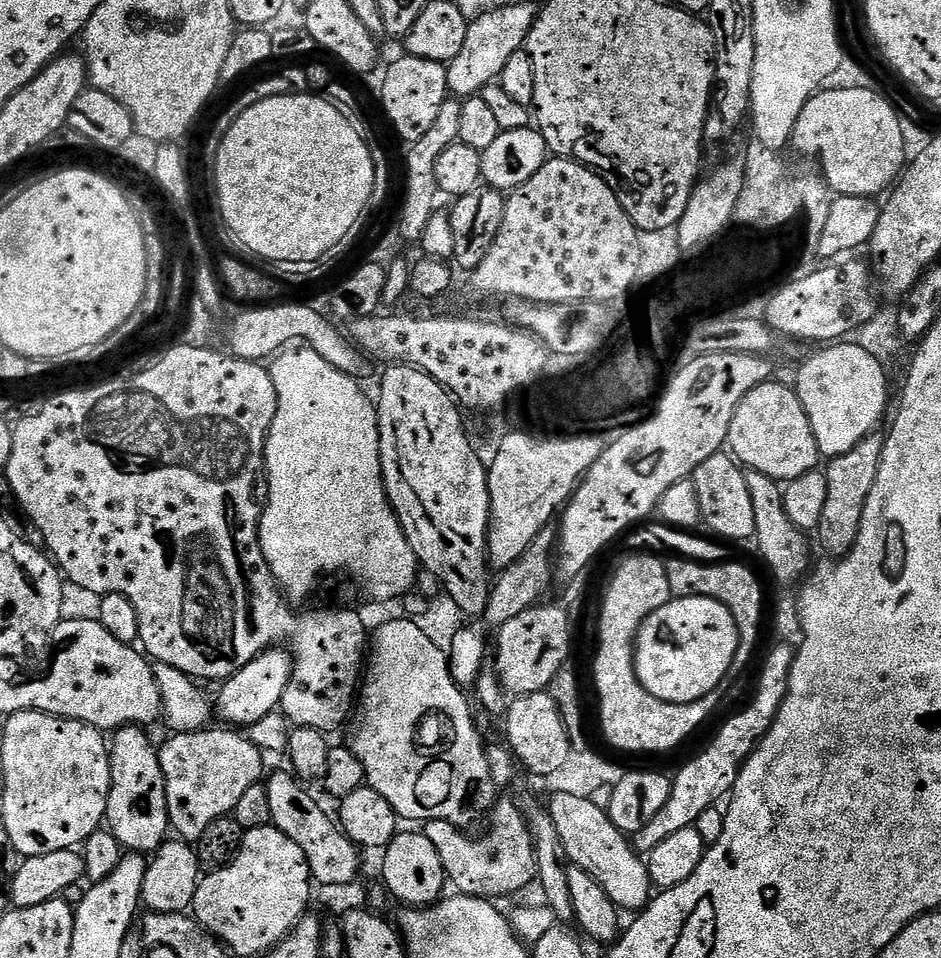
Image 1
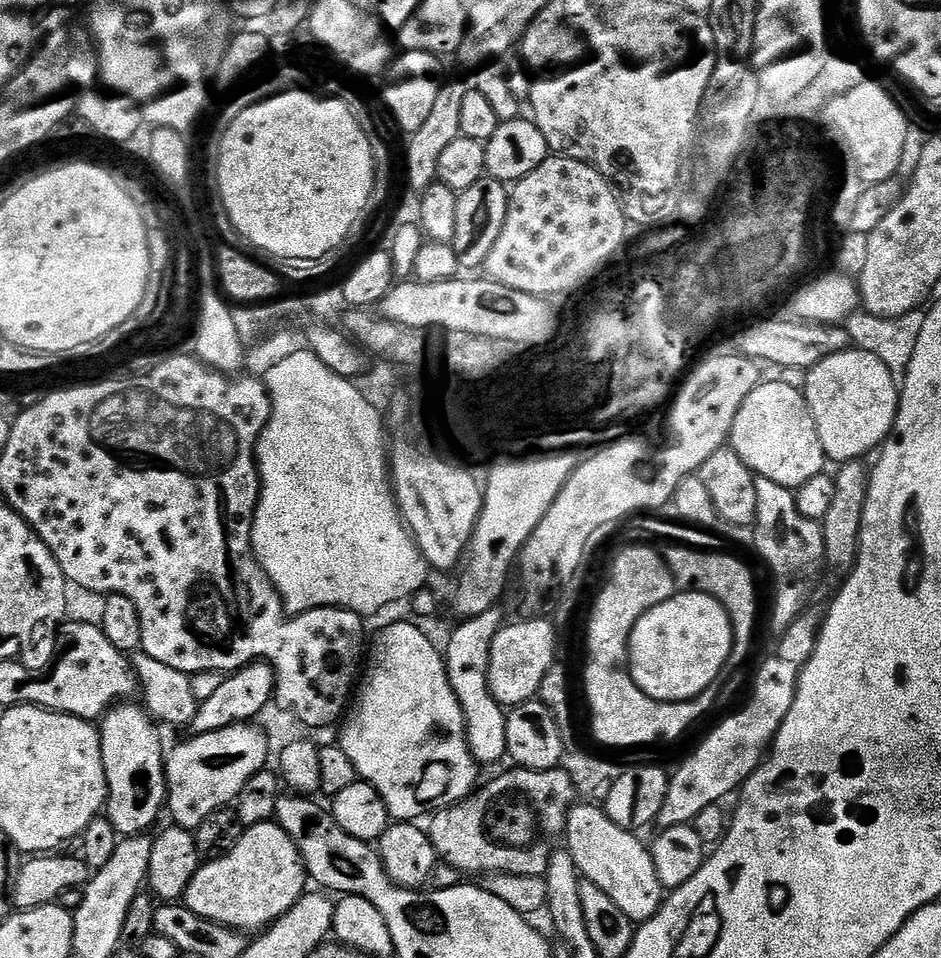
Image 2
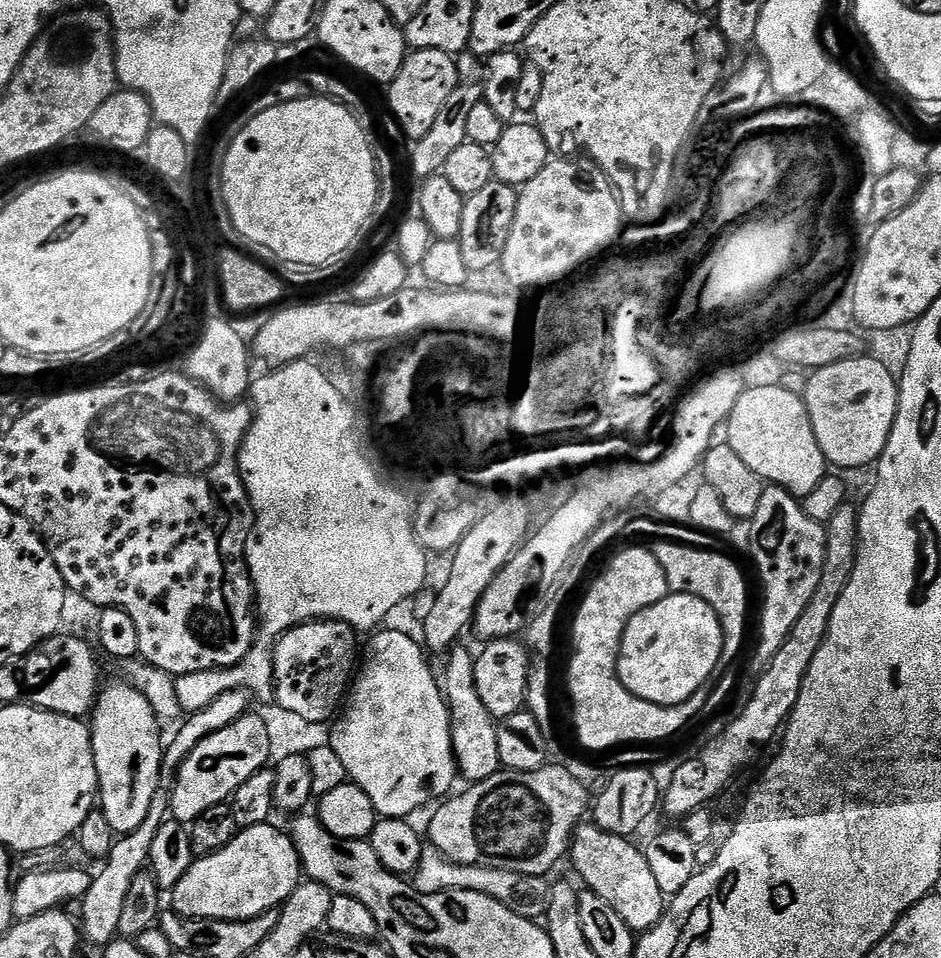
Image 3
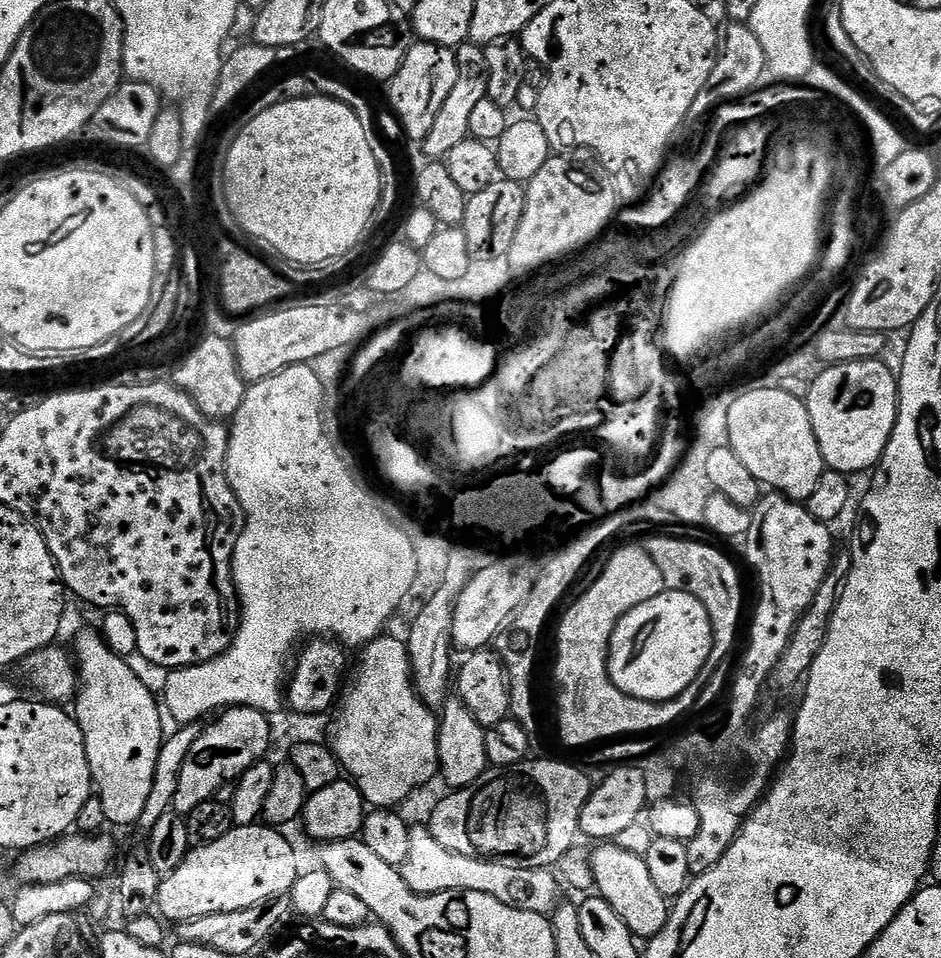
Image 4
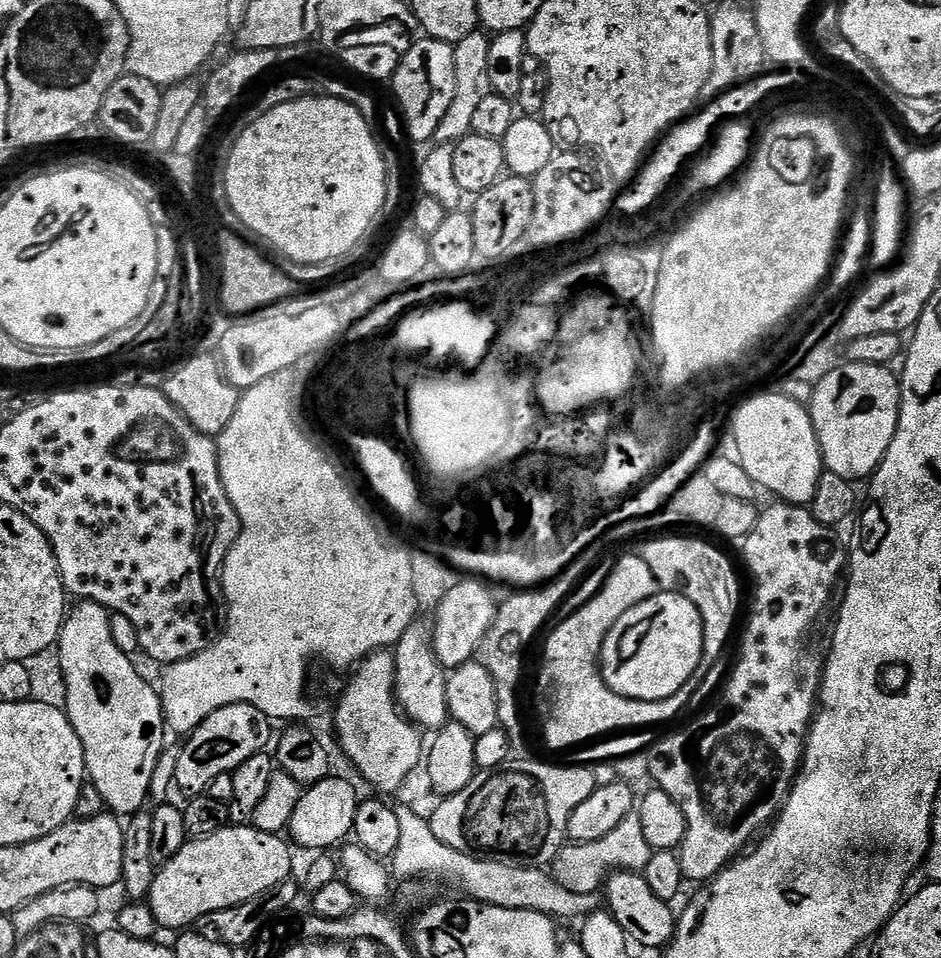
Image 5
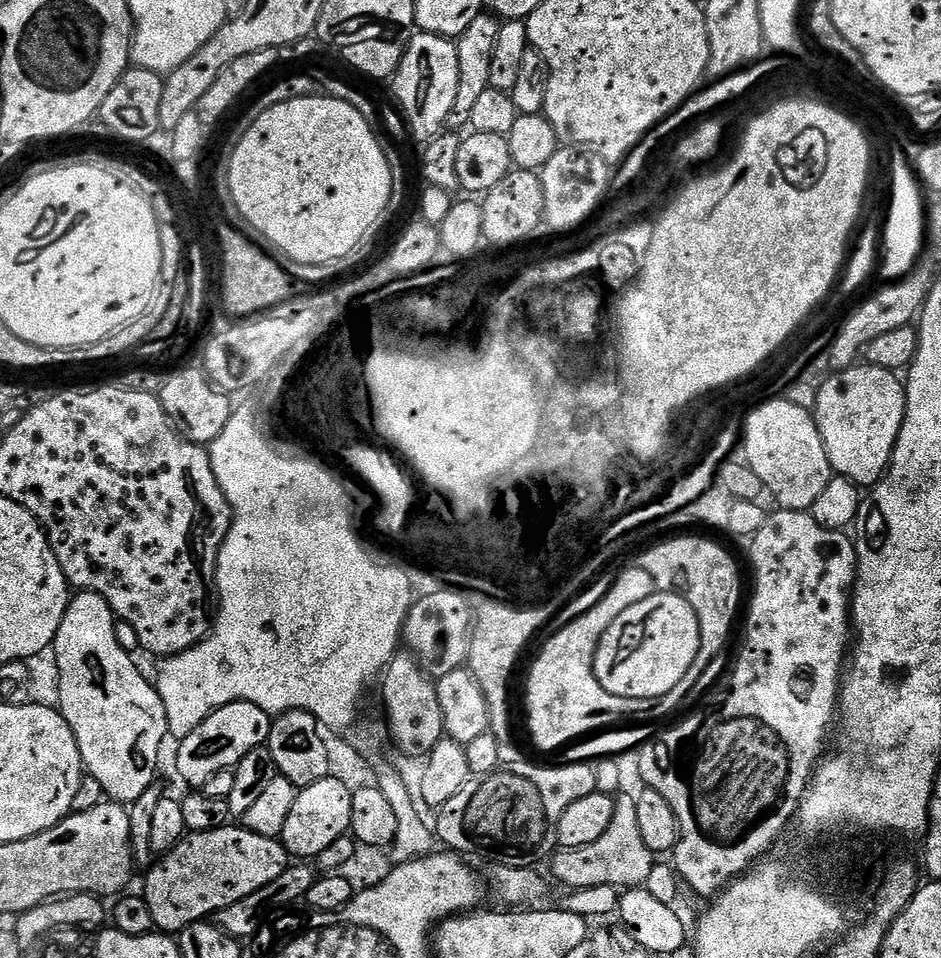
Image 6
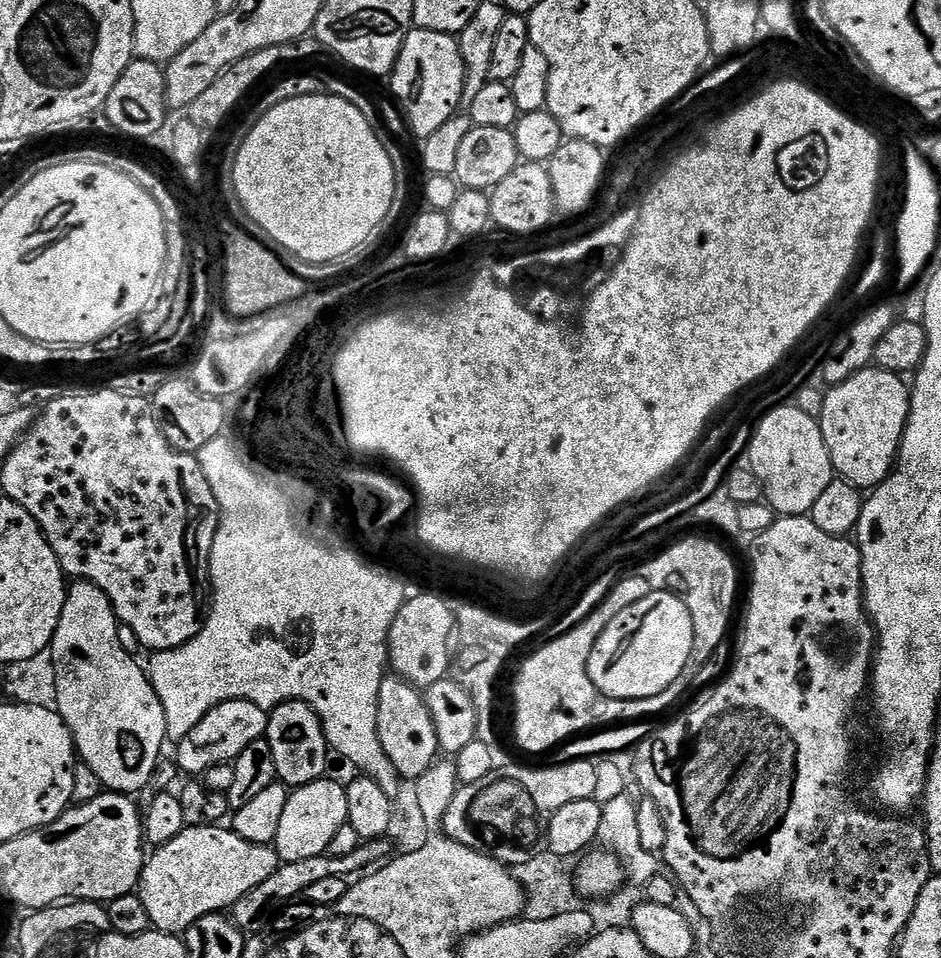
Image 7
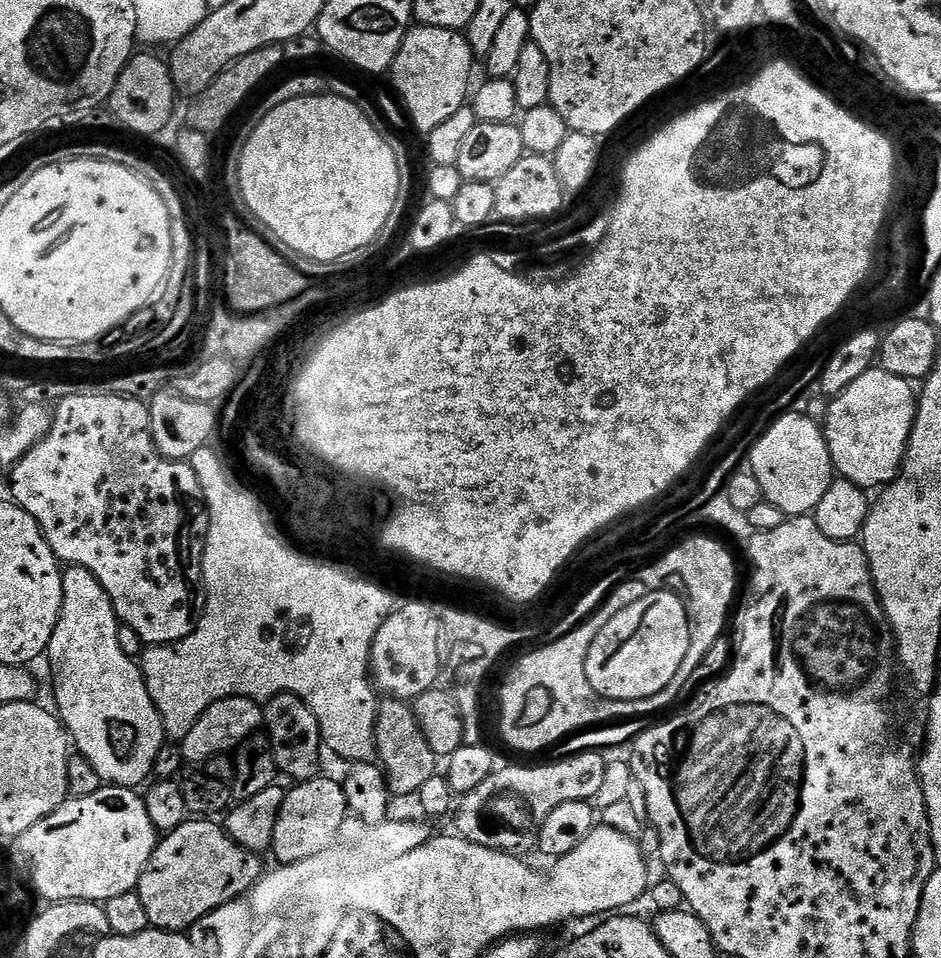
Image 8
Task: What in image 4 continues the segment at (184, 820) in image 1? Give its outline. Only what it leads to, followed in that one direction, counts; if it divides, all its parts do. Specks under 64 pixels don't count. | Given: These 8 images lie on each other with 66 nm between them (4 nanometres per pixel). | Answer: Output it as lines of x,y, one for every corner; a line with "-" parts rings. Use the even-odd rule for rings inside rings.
229,708
221,711
205,727
204,733
190,746
190,754
180,771
175,811
187,814
202,802
213,799
223,784
240,779
250,766
265,759
271,746
270,722
267,715
253,708
-
217,719
217,720
216,720
-
216,720
216,721
215,721

